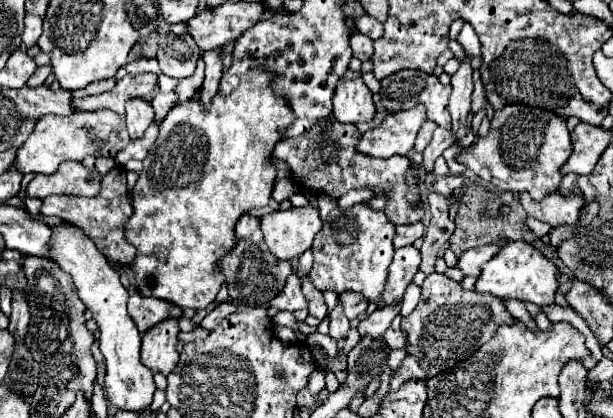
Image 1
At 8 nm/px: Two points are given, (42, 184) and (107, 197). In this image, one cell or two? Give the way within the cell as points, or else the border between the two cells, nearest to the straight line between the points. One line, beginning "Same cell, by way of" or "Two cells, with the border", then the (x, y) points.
Two cells, with the border (43, 200), (51, 195), (76, 195), (84, 198), (93, 198), (99, 193), (102, 176)

